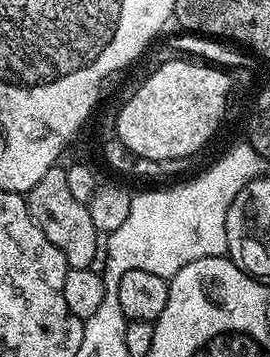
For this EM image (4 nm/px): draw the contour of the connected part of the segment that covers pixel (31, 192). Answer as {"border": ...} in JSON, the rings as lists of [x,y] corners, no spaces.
{"border":[[[60,164],[50,167],[46,176],[42,176],[42,180],[38,180],[38,184],[34,184],[34,188],[28,190],[26,201],[30,216],[38,224],[38,228],[42,228],[42,232],[46,232],[50,244],[54,244],[54,248],[58,248],[62,252],[62,256],[66,256],[69,270],[88,268],[97,247],[94,220],[90,220],[87,205],[79,202],[70,193],[65,167]]]}

